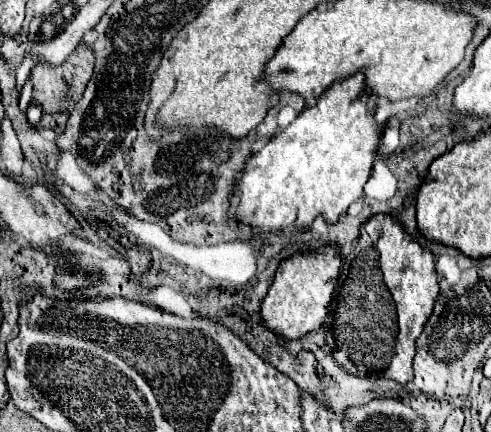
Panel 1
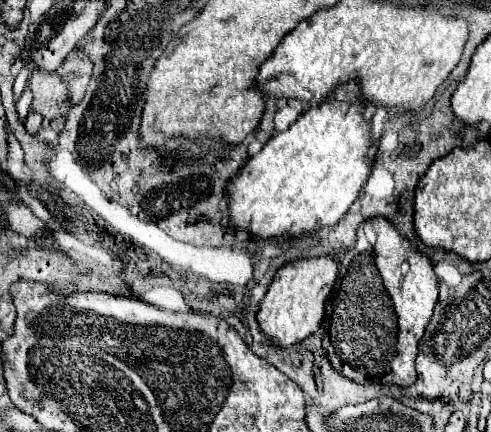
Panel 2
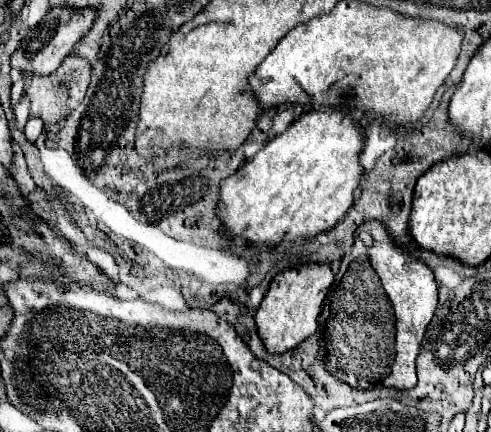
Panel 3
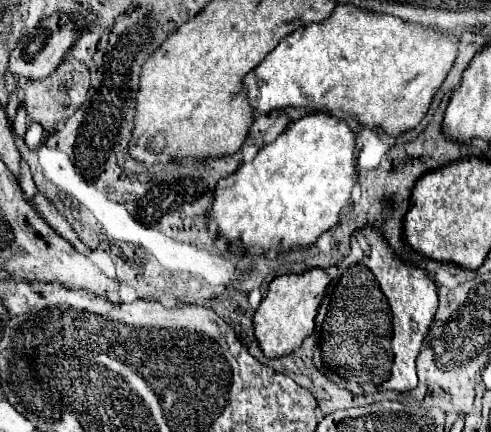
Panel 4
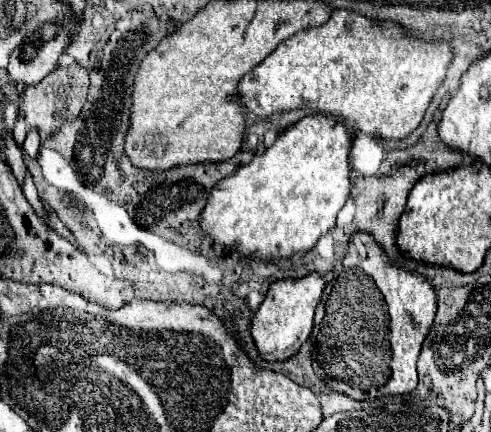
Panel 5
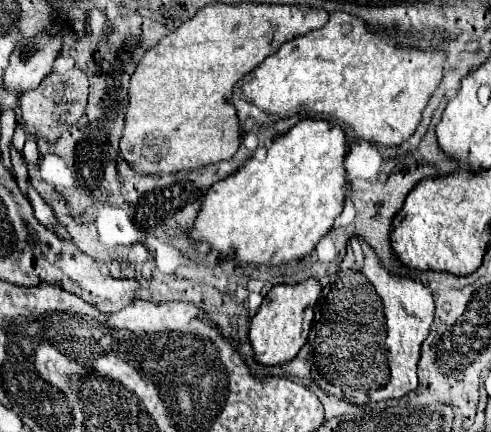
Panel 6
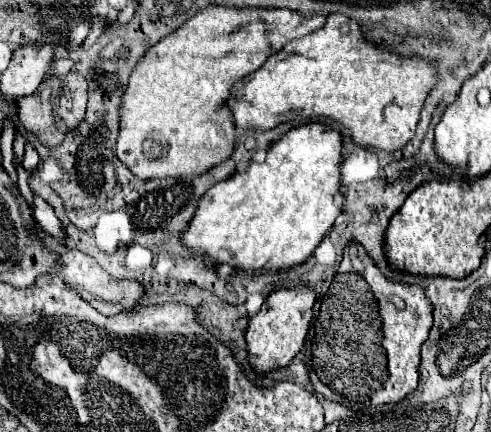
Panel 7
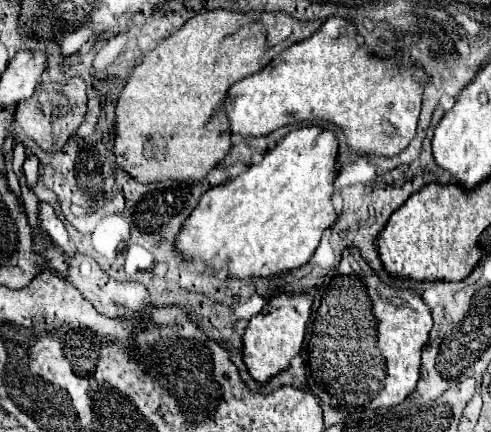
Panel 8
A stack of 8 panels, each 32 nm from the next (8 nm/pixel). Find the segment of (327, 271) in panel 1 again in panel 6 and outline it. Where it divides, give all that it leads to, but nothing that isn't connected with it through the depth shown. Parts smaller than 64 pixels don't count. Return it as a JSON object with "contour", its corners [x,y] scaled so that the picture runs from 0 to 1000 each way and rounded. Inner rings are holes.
{"contour":[[[623,648],[603,662],[570,657],[546,676],[525,727],[509,741],[509,769],[505,769],[517,833],[525,843],[574,847],[574,843],[591,838],[611,815],[611,806],[619,801],[627,769],[631,769],[631,750],[640,736],[640,708],[648,699],[648,685],[652,685],[652,662],[644,648]]]}

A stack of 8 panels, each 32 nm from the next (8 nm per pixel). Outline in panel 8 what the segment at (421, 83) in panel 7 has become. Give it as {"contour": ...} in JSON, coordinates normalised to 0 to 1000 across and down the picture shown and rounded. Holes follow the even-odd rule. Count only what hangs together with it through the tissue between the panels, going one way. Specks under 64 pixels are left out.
{"contour":[[[668,42],[631,88],[599,102],[587,120],[574,120],[534,167],[481,190],[460,222],[460,269],[468,278],[468,306],[501,319],[546,315],[550,306],[631,278],[668,278],[705,315],[705,333],[725,356],[798,366],[827,347],[847,310],[847,282],[859,241],[859,194],[872,185],[864,167],[807,157],[790,139],[770,139],[745,120],[733,102],[725,65],[697,42]]]}

